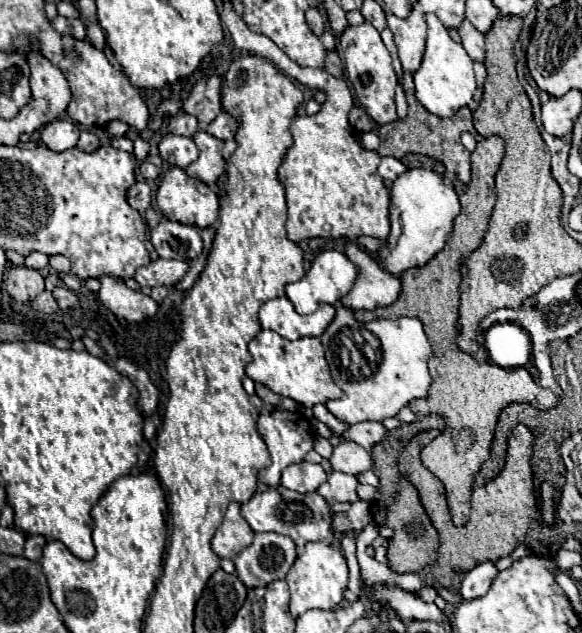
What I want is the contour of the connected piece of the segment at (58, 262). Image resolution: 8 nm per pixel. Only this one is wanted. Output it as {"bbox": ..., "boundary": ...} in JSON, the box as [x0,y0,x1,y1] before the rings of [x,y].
{"bbox":[50,255,70,275],"boundary":[[[52,255],[50,257],[50,267],[54,267],[58,273],[66,275],[70,273],[70,261],[64,257],[64,255]]]}

